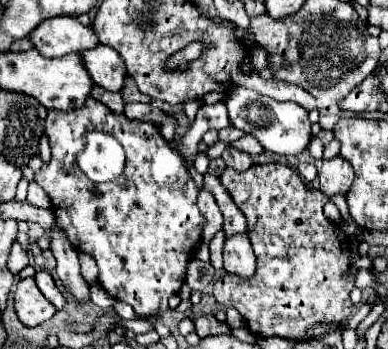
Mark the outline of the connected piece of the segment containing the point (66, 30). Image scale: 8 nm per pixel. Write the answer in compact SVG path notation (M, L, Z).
M76 17L46 19L30 33L28 39L44 57L62 57L84 49L94 49L98 45L98 37L92 27L82 25Z

